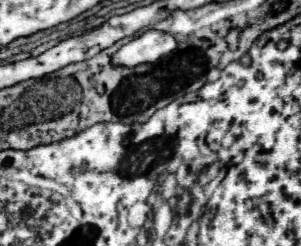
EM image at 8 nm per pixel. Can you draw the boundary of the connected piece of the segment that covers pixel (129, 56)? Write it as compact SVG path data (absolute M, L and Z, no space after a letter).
M148 30L142 36L134 38L132 42L124 44L118 50L118 54L114 56L114 62L132 68L132 66L138 66L138 64L156 62L162 56L170 54L174 48L176 48L176 40L174 40L172 34Z

